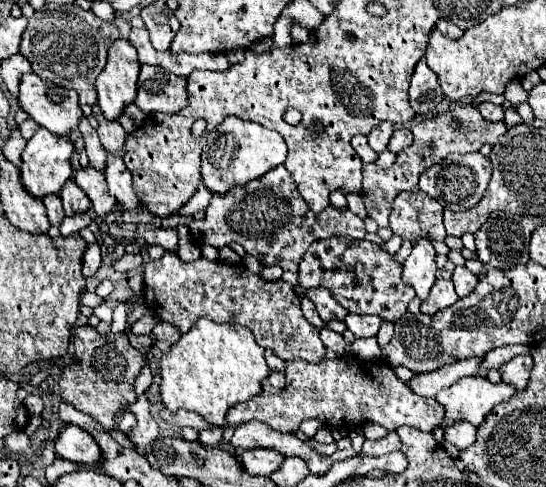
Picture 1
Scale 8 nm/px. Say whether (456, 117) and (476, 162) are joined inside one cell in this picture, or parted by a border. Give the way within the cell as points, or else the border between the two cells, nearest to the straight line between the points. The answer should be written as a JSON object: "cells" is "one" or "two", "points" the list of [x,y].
{"cells":"two","points":[[418,187],[421,174],[431,168],[431,166],[442,162],[443,158],[446,158],[449,154],[466,154],[479,151]]}

